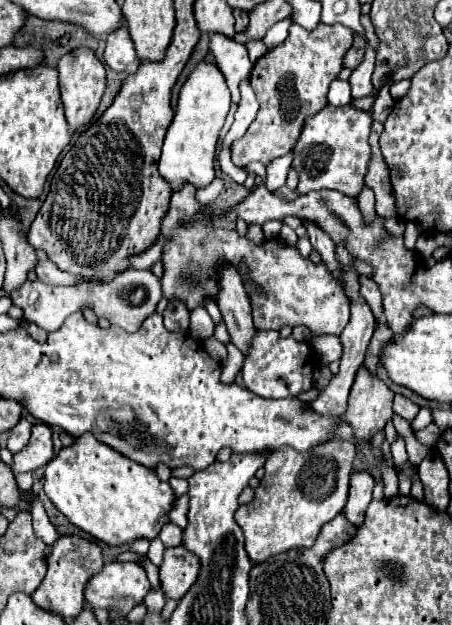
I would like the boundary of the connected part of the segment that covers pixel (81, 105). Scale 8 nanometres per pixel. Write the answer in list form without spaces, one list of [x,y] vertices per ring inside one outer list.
[[[78,48],[78,50],[60,58],[58,72],[60,72],[60,94],[62,94],[64,114],[66,114],[68,124],[72,126],[72,130],[76,130],[76,128],[88,124],[94,118],[94,114],[100,106],[100,100],[106,92],[104,64],[94,56],[92,50]]]

